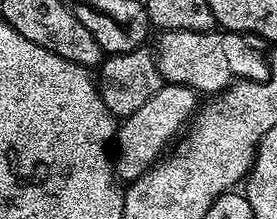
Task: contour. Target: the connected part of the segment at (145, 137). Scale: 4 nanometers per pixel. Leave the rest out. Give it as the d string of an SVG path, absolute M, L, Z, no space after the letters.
M161 84L160 90L150 95L150 99L146 99L134 115L119 122L114 138L115 176L124 183L138 180L150 166L165 156L169 146L184 133L197 108L198 94L195 89L185 85Z

